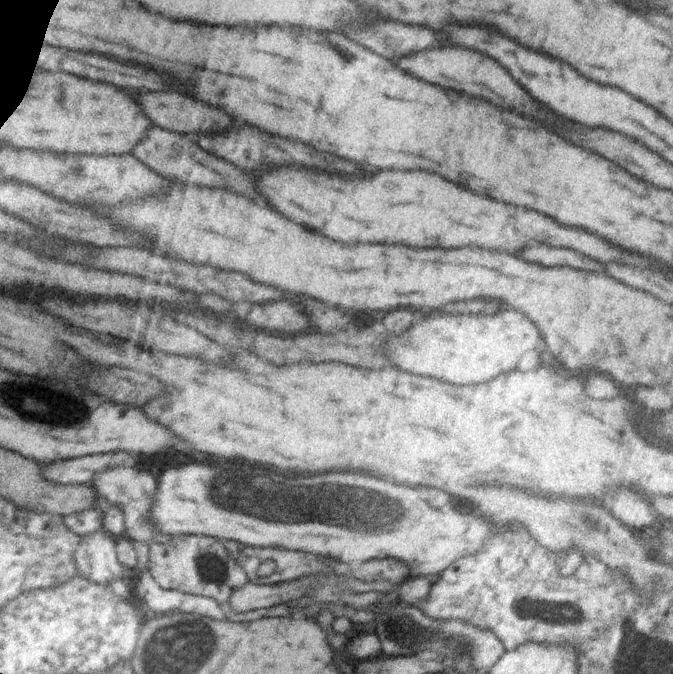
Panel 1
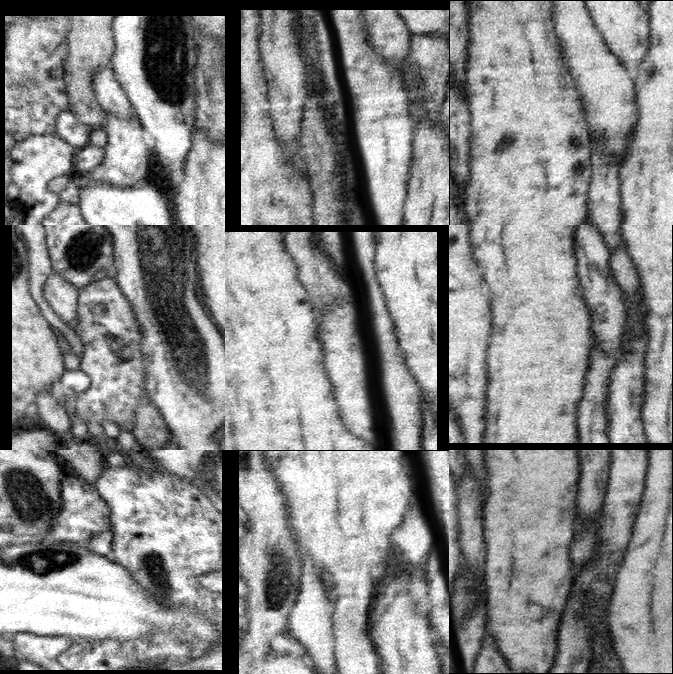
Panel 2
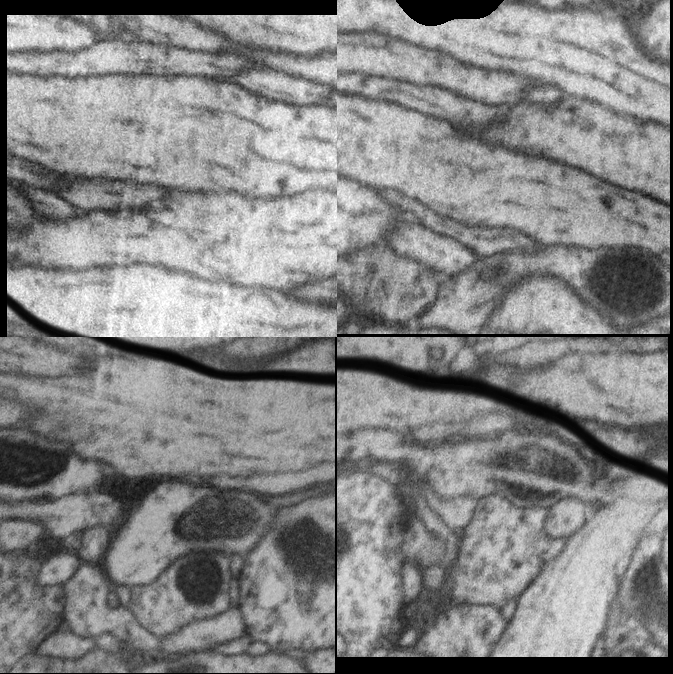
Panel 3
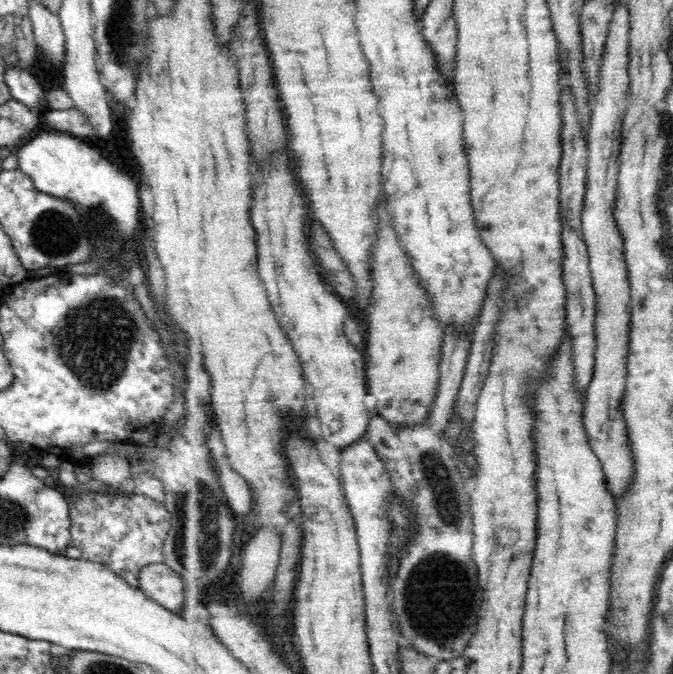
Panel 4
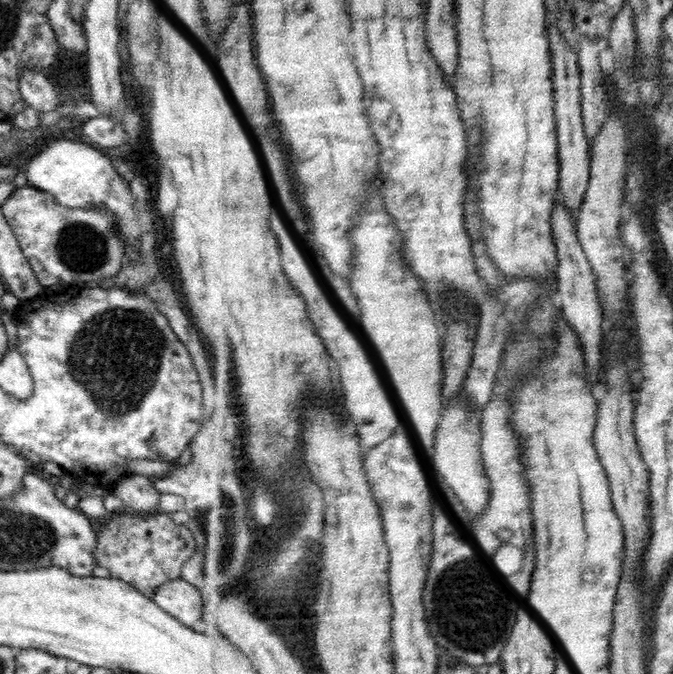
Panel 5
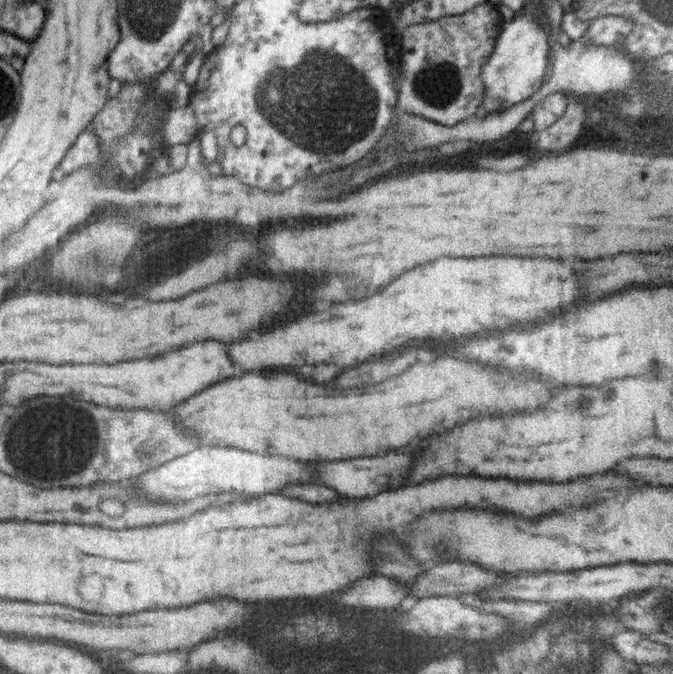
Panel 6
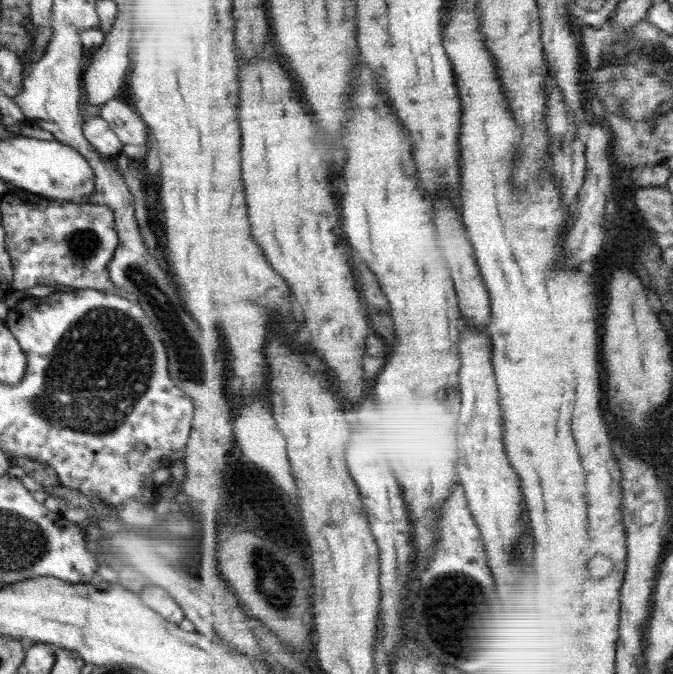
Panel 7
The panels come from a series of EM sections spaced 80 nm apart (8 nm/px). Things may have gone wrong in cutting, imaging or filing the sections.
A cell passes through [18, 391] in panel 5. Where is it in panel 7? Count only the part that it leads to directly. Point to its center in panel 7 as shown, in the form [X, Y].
[5, 361]

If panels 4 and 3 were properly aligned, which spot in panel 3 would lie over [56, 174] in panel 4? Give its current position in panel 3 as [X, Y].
[141, 558]

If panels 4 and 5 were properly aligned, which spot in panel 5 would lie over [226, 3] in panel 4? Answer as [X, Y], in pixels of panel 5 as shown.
[218, 32]

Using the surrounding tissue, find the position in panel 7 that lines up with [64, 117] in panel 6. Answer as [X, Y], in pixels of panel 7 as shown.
[133, 622]

